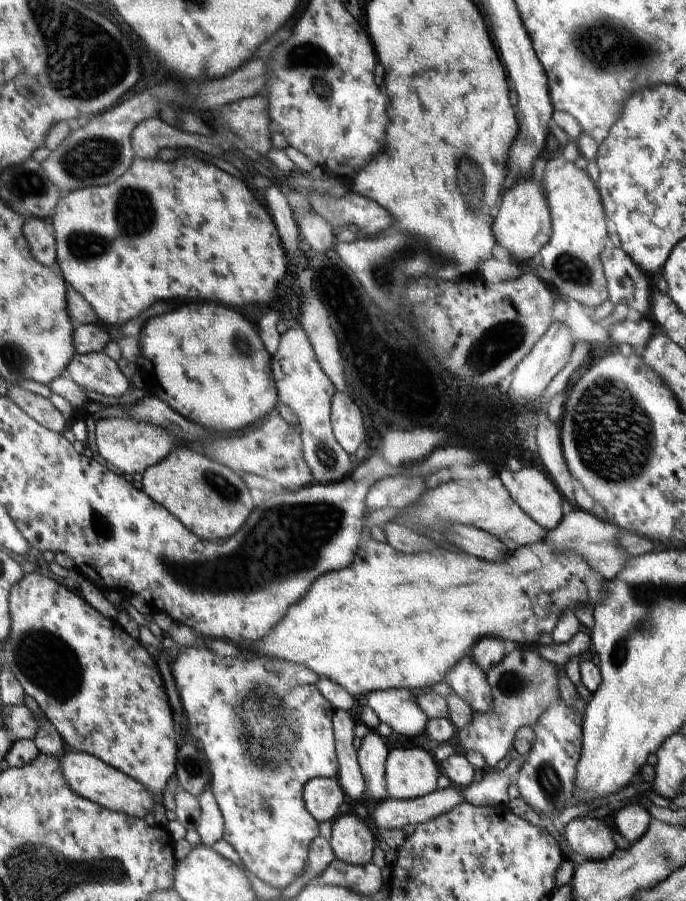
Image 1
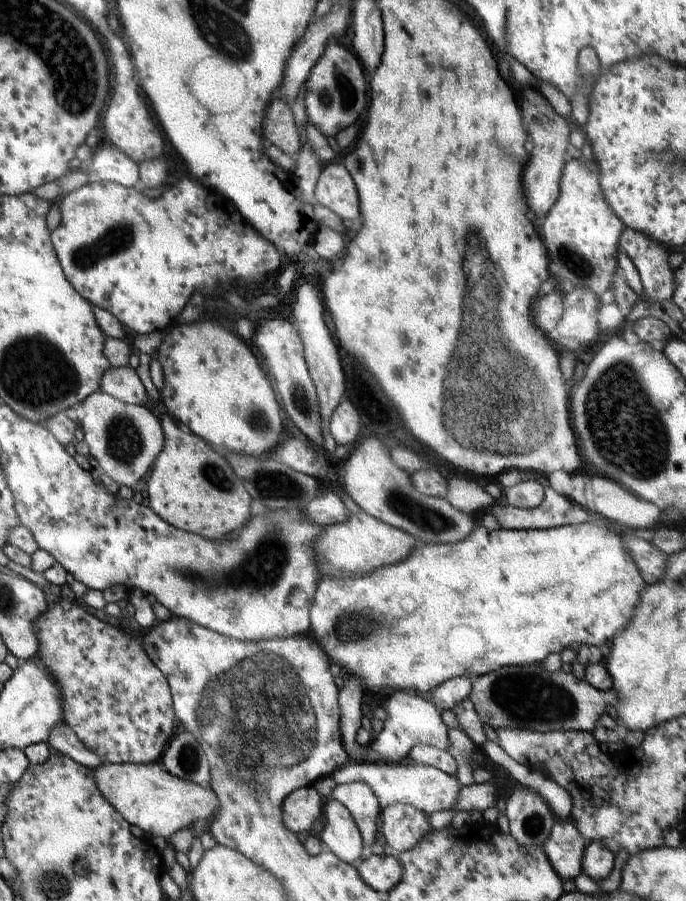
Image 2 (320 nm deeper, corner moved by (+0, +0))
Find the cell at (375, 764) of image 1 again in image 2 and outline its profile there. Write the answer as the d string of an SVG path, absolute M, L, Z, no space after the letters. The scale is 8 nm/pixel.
M363 782L340 783L329 796L350 811L368 853L371 844L376 840L376 820L382 807L371 786Z

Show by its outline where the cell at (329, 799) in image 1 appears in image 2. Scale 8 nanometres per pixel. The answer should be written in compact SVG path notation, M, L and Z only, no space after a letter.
M305 785L291 792L282 803L282 822L284 826L296 834L311 831L314 821L322 814L322 798L314 786Z

